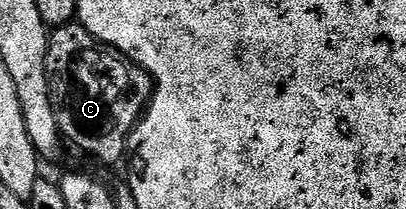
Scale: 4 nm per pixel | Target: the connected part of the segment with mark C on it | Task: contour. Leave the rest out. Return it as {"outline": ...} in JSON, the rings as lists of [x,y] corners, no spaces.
{"outline":[[[70,24],[49,35],[47,80],[62,135],[101,162],[124,159],[129,135],[153,98],[153,77],[122,50],[91,36],[85,26]]]}

